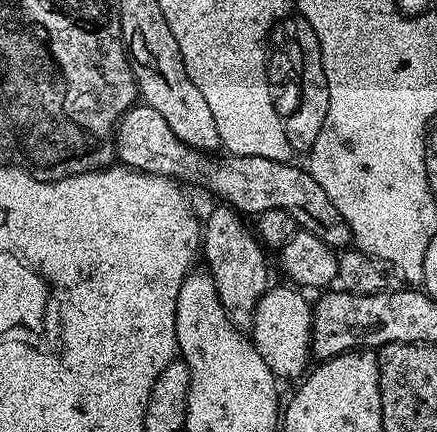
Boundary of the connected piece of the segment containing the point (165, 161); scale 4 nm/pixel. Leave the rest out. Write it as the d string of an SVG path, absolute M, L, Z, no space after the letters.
M134 104L134 106L118 120L117 128L113 132L113 148L116 161L120 163L120 165L128 166L130 170L139 170L142 174L158 174L164 178L172 178L181 184L190 182L193 186L202 186L203 189L210 190L213 194L218 194L218 196L221 197L220 201L222 203L228 204L242 216L256 216L263 212L271 212L271 208L279 208L283 212L289 213L291 220L295 220L300 229L311 232L311 236L315 236L318 240L323 240L323 244L327 244L332 250L340 252L346 249L353 241L353 233L349 231L349 225L343 220L343 216L339 216L339 208L335 208L335 204L331 204L331 200L327 197L327 192L323 192L323 188L319 188L319 184L315 184L315 180L309 175L308 169L301 167L300 170L299 167L293 166L294 163L292 161L280 162L279 160L267 160L267 156L239 156L238 154L229 154L228 156L224 156L225 158L217 159L217 156L214 156L212 153L196 150L187 144L183 144L183 140L179 140L179 136L175 136L175 134L171 132L171 128L167 125L167 120L163 120L163 116L159 116L159 112L155 112L155 108L144 104Z

